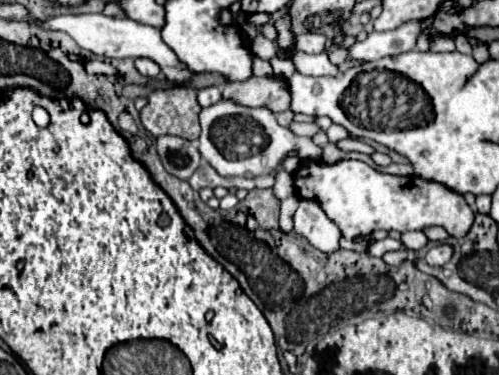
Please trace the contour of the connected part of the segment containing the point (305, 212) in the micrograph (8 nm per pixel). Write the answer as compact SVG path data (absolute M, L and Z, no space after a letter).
M301 199L293 221L295 221L295 231L301 237L305 237L315 249L323 253L335 253L339 249L341 231L333 221L329 221L329 217L315 201Z

